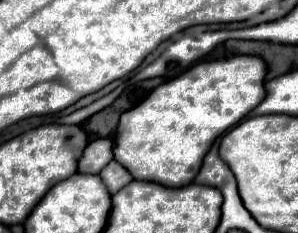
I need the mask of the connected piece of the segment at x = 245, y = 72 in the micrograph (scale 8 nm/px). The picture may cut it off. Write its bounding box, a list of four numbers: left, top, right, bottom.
[112,56,266,188]

